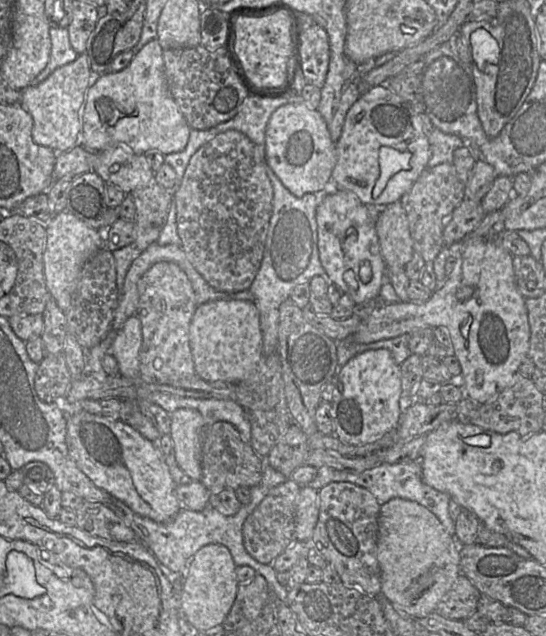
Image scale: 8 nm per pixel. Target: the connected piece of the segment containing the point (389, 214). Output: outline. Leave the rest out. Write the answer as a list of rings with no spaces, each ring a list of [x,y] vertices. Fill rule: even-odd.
[[[400,201],[380,210],[376,220],[376,232],[386,267],[405,268],[415,250],[408,218]]]

